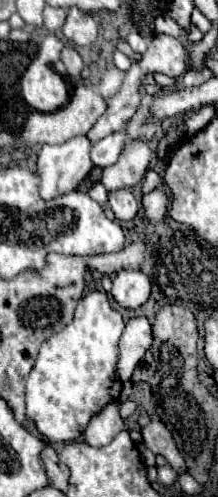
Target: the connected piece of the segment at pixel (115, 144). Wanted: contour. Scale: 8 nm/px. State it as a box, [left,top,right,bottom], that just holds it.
[91,130,127,168]

